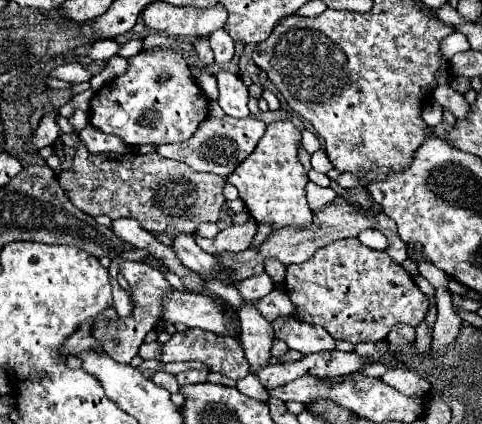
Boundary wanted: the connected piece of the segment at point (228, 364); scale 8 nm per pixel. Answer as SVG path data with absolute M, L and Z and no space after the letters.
M198 328L188 330L188 332L176 332L166 344L162 344L160 362L168 364L168 362L188 362L188 360L198 360L210 366L212 372L220 372L232 380L240 380L250 374L250 364L244 356L244 348L240 340L230 338L230 336L216 336L212 332L204 332Z

